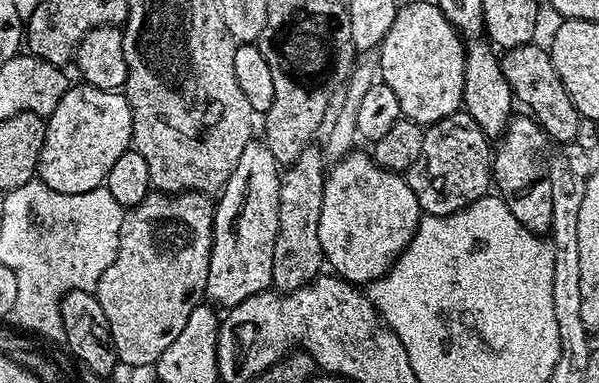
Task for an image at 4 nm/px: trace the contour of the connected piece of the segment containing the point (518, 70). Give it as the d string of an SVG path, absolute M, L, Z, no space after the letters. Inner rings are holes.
M530 44L506 50L500 55L501 71L507 84L513 89L513 97L518 103L526 106L528 113L536 118L546 134L554 143L575 143L579 131L581 114L575 108L567 88L563 88L563 80L559 80L559 72L555 72L555 64L551 60L548 49L544 45Z

